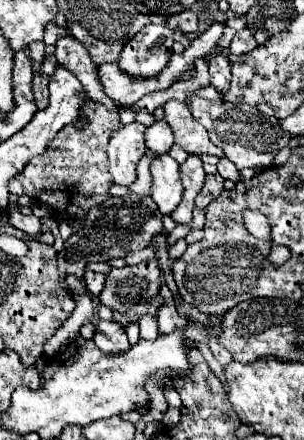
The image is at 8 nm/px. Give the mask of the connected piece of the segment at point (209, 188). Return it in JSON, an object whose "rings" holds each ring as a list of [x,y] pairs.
{"rings":[[[207,175],[203,189],[201,189],[199,197],[195,199],[195,207],[207,209],[207,205],[211,201],[215,201],[215,197],[219,197],[219,193],[223,193],[223,177],[221,175]]]}

